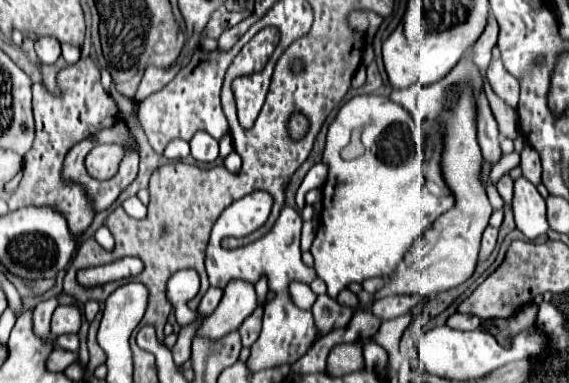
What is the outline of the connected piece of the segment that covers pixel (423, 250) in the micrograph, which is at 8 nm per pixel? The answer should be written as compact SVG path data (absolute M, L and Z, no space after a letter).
M465 54L455 68L441 80L429 86L409 86L403 90L393 90L389 100L409 110L415 122L421 126L425 120L441 122L441 174L445 184L455 196L451 210L441 214L435 224L409 248L397 268L389 274L389 280L381 290L373 294L373 300L393 296L393 294L417 294L421 298L433 298L439 292L455 288L471 278L477 266L477 254L481 246L481 234L489 224L493 212L485 188L481 184L481 148L477 142L477 122L475 122L475 94L483 90L483 74L475 66L469 54Z

